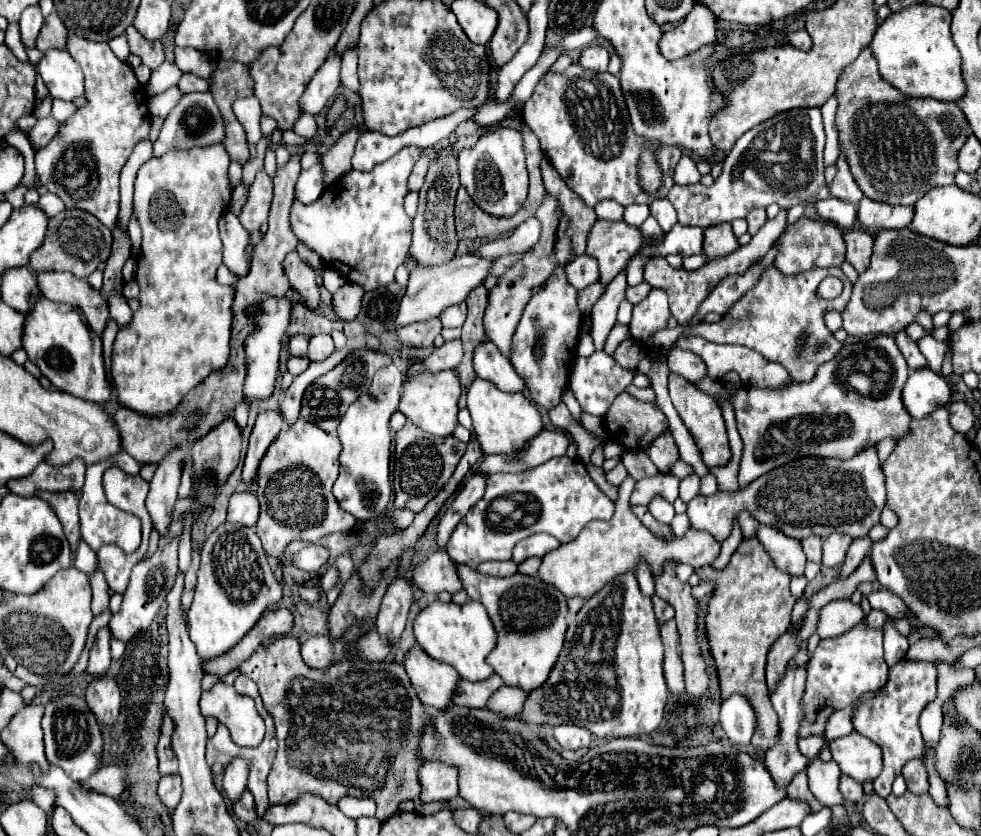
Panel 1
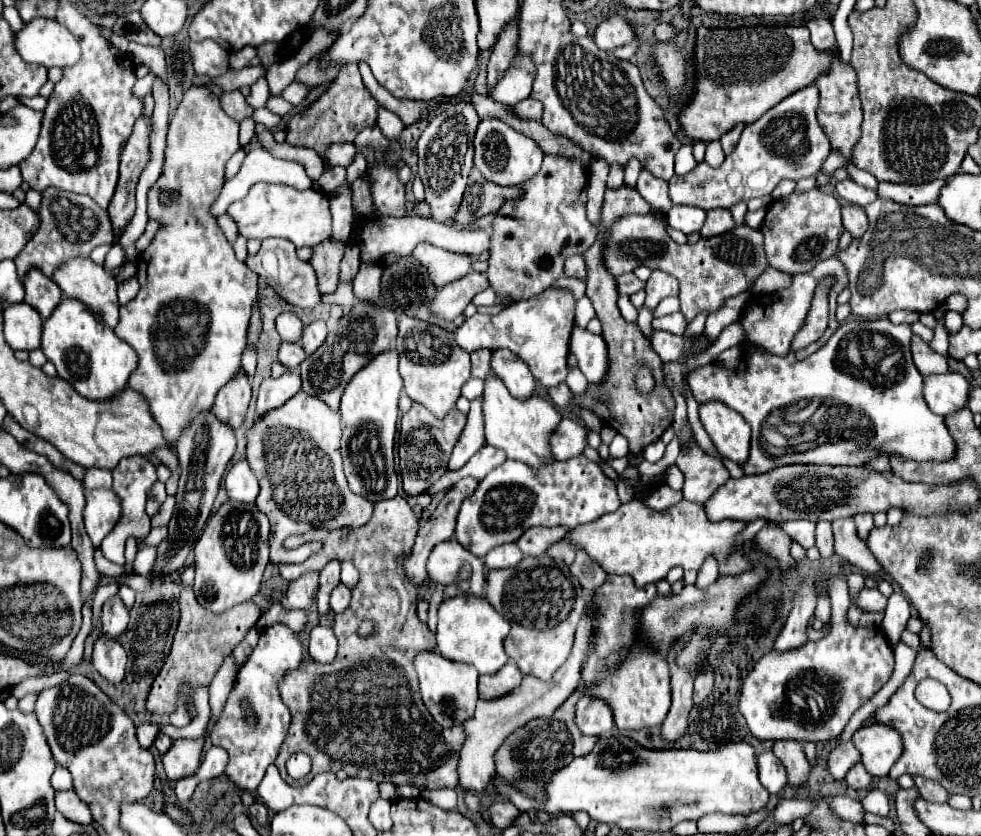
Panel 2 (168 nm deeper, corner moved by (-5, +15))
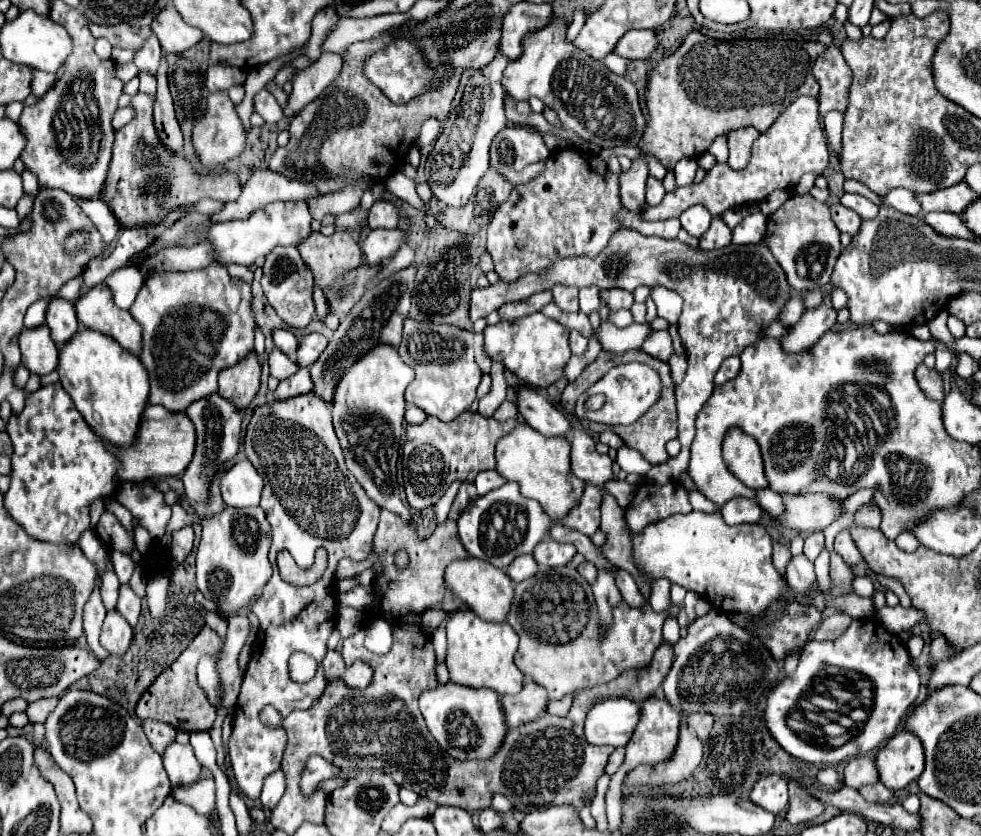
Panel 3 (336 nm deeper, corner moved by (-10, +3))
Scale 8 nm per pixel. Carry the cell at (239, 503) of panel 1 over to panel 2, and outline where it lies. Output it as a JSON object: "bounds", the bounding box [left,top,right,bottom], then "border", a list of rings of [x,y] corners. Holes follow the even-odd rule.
{"bounds":[226,461,258,503],"border":[[[240,461],[236,463],[228,473],[226,473],[226,491],[228,497],[232,501],[246,501],[246,503],[254,503],[258,497],[258,481],[254,477],[254,473],[248,467],[248,461]]]}

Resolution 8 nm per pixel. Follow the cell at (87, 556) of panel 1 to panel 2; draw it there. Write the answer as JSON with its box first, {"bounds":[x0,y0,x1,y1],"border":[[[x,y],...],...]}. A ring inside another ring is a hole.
{"bounds":[94,549,135,575],"border":[[[96,549],[96,551],[94,551],[94,561],[96,561],[96,569],[98,569],[102,575],[135,574],[133,571],[127,573],[125,572],[124,567],[110,563],[110,561],[102,555],[102,551],[100,551],[100,549]]]}

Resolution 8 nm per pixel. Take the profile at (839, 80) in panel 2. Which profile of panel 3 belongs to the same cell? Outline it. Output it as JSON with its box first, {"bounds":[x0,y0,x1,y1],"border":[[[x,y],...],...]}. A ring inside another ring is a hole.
{"bounds":[813,45,851,117],"border":[[[829,45],[827,51],[817,59],[813,75],[821,85],[819,91],[819,113],[825,117],[827,111],[837,109],[845,111],[851,87],[851,69],[847,67],[841,51],[835,45]]]}

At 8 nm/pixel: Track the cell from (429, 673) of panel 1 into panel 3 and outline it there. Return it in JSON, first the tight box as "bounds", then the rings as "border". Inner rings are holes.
{"bounds":[419,681,507,761],"border":[[[449,681],[447,685],[427,689],[419,697],[419,709],[429,733],[435,737],[441,749],[459,761],[493,757],[499,751],[499,745],[503,745],[503,737],[507,733],[505,713],[503,705],[499,705],[499,695],[495,695],[491,689],[471,689]]]}

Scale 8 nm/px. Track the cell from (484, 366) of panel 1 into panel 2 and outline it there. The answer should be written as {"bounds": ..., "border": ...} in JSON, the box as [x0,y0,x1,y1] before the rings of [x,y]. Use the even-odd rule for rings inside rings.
{"bounds":[490,349,536,399],"border":[[[508,349],[492,351],[490,367],[506,383],[508,391],[514,397],[528,399],[534,395],[536,379],[532,377],[528,365],[520,357],[514,357],[514,353],[510,353]]]}

